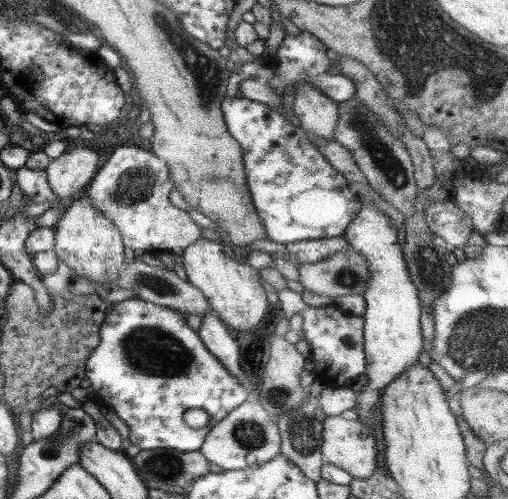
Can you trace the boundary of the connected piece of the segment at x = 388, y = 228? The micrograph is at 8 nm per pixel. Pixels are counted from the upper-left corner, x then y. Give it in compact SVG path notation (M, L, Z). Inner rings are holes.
M356 195L359 201L359 207L352 222L346 226L343 235L348 247L352 247L359 252L365 260L365 265L369 274L366 281L366 288L363 292L365 302L365 311L363 312L363 353L364 353L364 376L367 378L366 385L358 392L355 404L357 420L366 425L373 424L374 407L379 402L379 392L393 378L400 375L400 372L408 370L417 360L420 349L422 348L422 339L420 335L420 299L414 284L412 284L408 274L406 263L401 251L401 244L397 242L397 230L392 228L392 222L383 212L380 212L372 203L367 203L360 195Z

